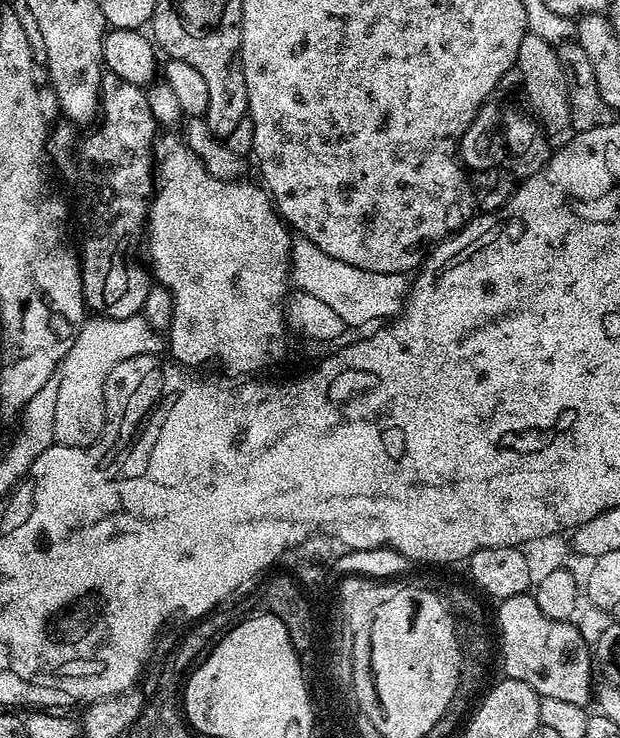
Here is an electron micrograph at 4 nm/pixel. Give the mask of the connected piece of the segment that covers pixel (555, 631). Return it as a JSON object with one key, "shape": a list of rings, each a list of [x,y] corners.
{"shape":[[[532,594],[506,598],[499,601],[497,608],[500,609],[494,612],[494,624],[498,629],[498,652],[500,648],[500,660],[504,663],[503,675],[509,680],[526,682],[526,686],[533,688],[539,696],[587,705],[594,696],[594,652],[590,644],[584,641],[583,634],[575,628],[574,623],[547,617],[538,608],[538,602]]]}

